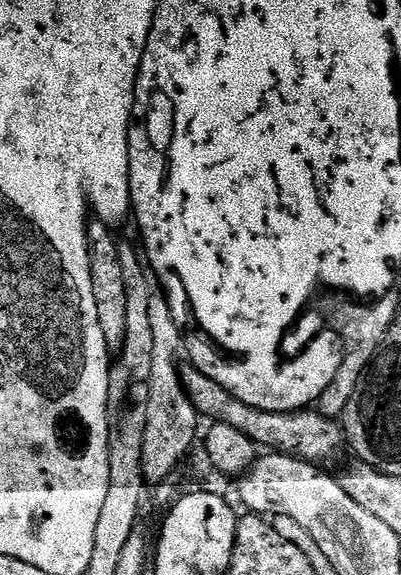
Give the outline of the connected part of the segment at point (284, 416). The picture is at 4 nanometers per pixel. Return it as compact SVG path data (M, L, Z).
M185 365L181 367L181 384L195 405L198 416L209 418L213 423L231 425L231 429L239 429L247 438L256 443L258 448L268 449L273 453L284 453L305 460L314 465L325 465L325 462L343 447L343 431L334 420L322 415L317 409L300 411L264 411L255 409L255 405L247 405L247 401L239 401L219 381L211 381L197 367Z

